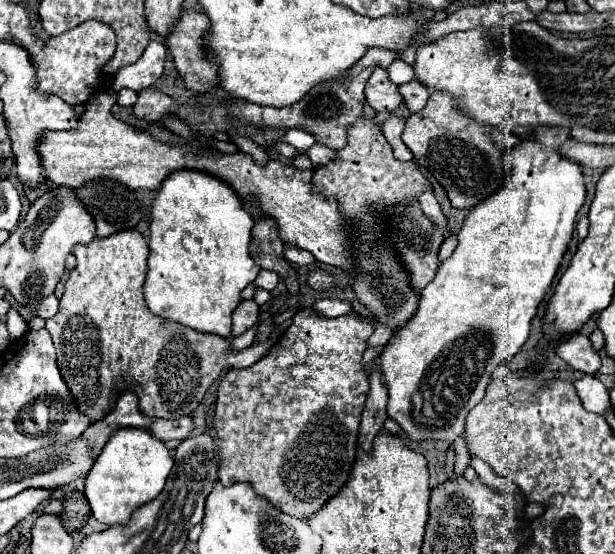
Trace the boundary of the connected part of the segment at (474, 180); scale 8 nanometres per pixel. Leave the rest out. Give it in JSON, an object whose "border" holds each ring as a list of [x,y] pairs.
{"border":[[[435,91],[419,113],[407,117],[403,143],[415,155],[417,165],[425,167],[439,181],[453,207],[471,209],[505,185],[505,177],[509,177],[505,153],[519,143],[519,137],[499,127],[479,125],[473,119],[463,117],[453,107],[453,99],[449,95]]]}

